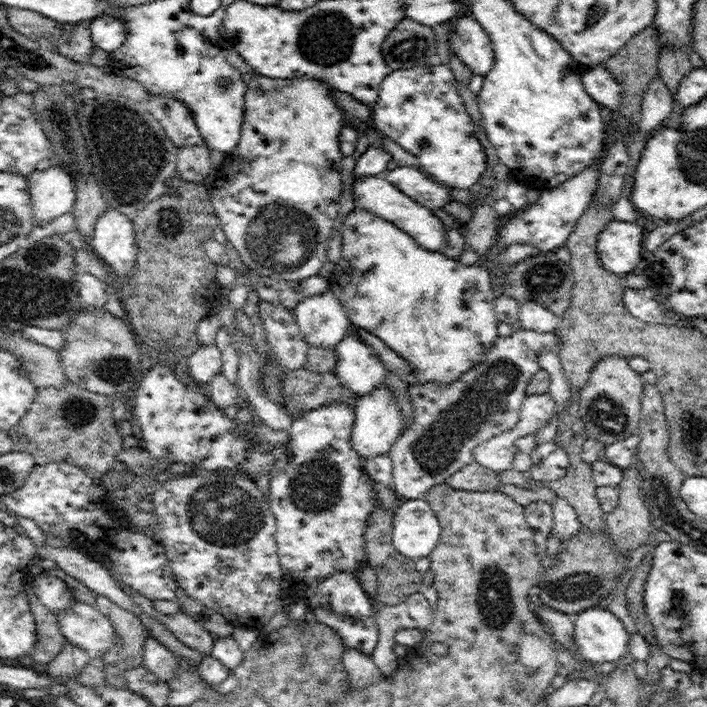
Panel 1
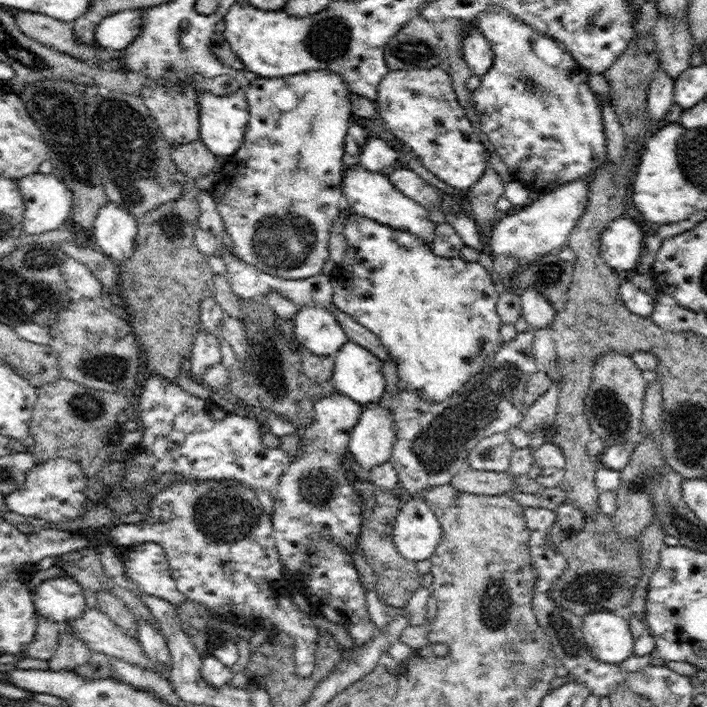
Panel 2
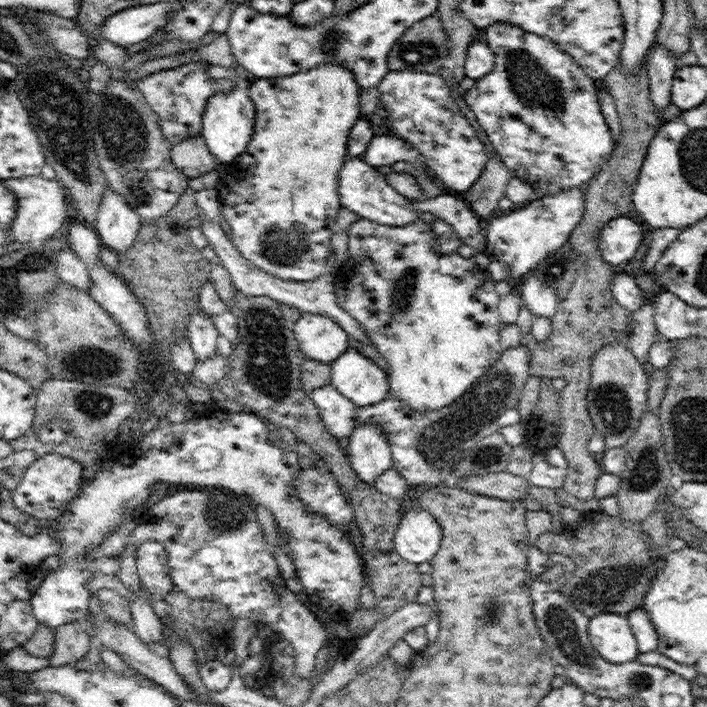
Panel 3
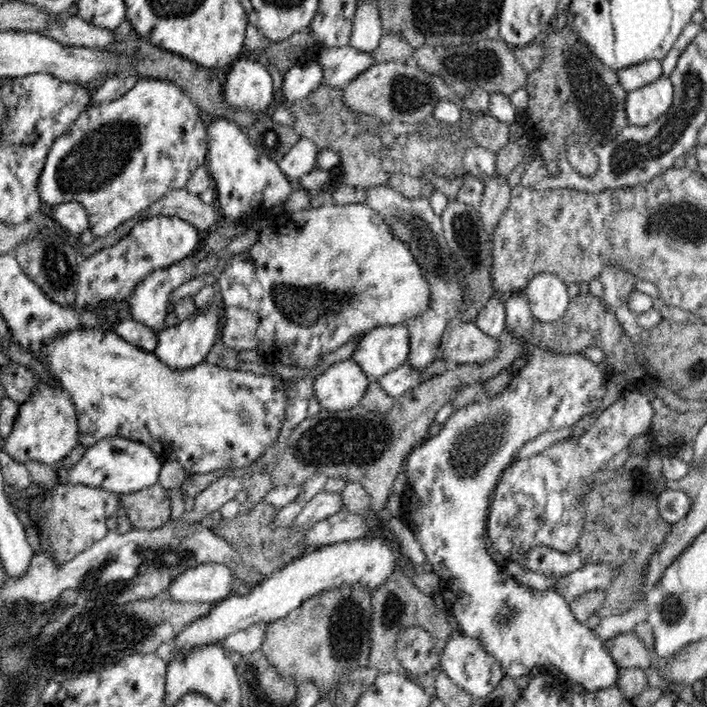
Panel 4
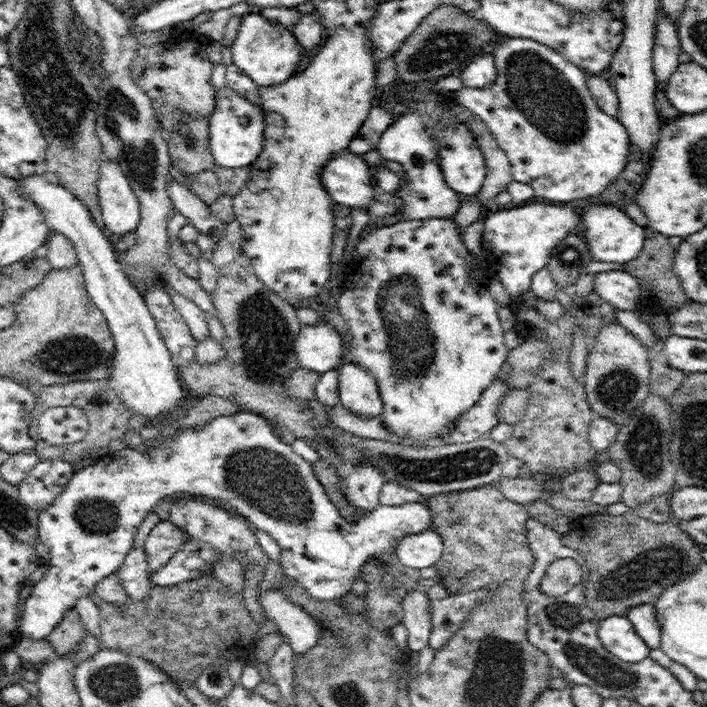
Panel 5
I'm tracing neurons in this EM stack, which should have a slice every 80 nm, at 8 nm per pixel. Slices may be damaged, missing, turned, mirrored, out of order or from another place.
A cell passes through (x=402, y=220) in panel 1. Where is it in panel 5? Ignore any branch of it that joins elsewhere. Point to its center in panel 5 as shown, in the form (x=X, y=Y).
(x=349, y=180)

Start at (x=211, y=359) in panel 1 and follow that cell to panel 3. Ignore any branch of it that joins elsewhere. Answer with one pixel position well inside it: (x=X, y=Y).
(x=202, y=333)

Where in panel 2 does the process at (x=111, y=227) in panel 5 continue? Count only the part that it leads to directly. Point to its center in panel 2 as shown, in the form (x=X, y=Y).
(x=114, y=232)

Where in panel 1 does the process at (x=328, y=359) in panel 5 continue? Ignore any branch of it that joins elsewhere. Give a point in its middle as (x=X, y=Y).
(x=323, y=319)

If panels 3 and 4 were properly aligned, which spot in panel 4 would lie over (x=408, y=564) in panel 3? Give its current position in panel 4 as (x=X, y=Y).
(x=566, y=308)

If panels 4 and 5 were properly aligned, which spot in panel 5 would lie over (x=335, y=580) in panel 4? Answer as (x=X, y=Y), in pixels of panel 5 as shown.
(x=126, y=344)

